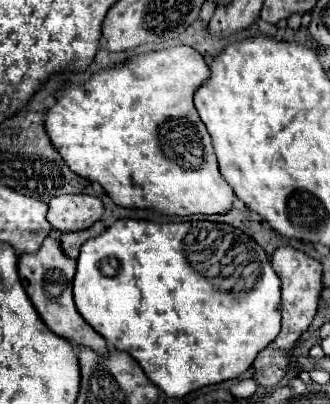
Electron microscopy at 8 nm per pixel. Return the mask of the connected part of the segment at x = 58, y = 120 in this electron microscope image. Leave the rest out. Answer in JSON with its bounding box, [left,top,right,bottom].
[45,46,235,216]

